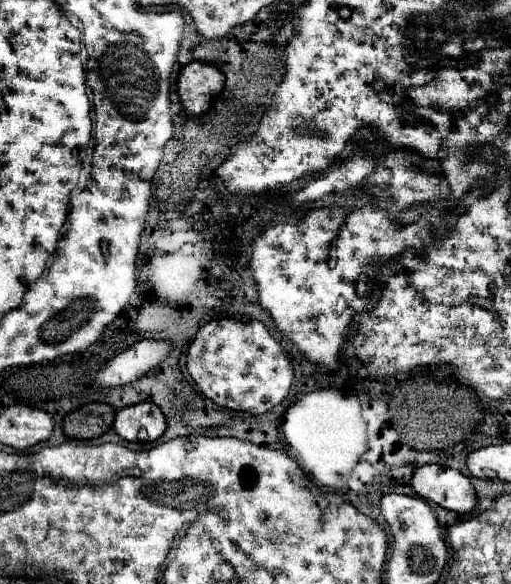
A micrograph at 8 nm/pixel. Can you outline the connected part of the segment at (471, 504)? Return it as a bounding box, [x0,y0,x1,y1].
[411,466,477,514]

